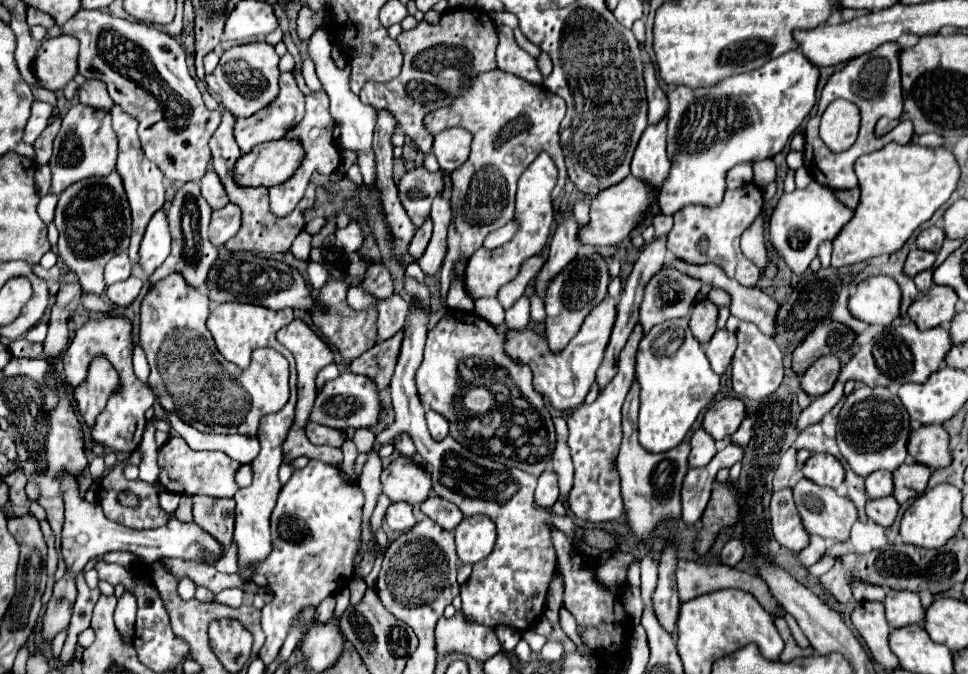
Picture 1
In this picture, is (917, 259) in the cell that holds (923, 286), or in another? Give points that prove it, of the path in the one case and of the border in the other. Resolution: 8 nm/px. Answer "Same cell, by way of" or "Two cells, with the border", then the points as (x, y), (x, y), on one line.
Two cells, with the border (913, 277), (916, 276), (916, 274), (922, 272), (922, 270), (933, 269)

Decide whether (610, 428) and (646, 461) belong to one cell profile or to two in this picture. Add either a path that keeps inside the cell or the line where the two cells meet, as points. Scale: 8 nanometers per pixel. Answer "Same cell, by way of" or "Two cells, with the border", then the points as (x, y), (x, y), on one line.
Two cells, with the border (625, 513), (621, 495), (621, 482), (616, 470), (615, 461), (618, 457), (622, 441), (622, 406), (630, 391), (632, 382), (636, 379)

